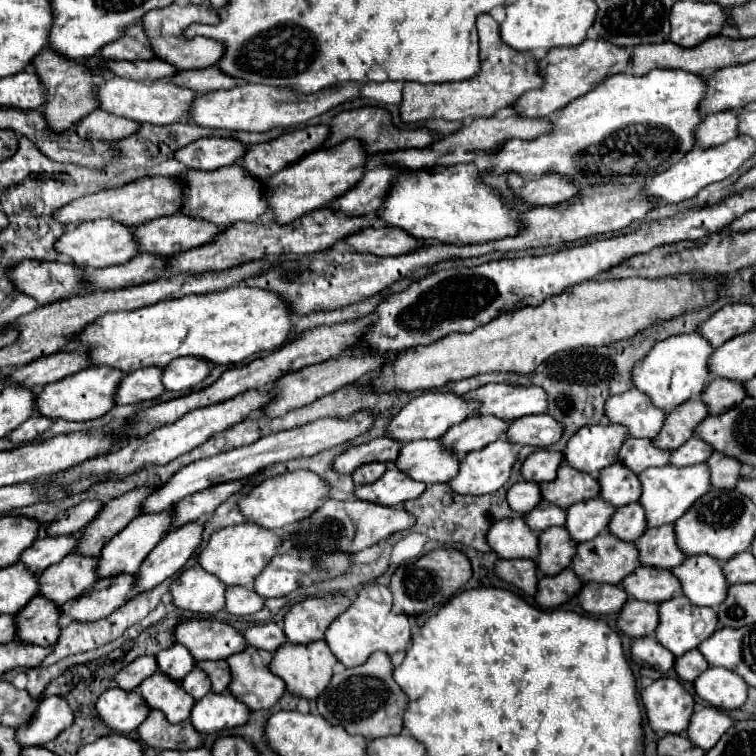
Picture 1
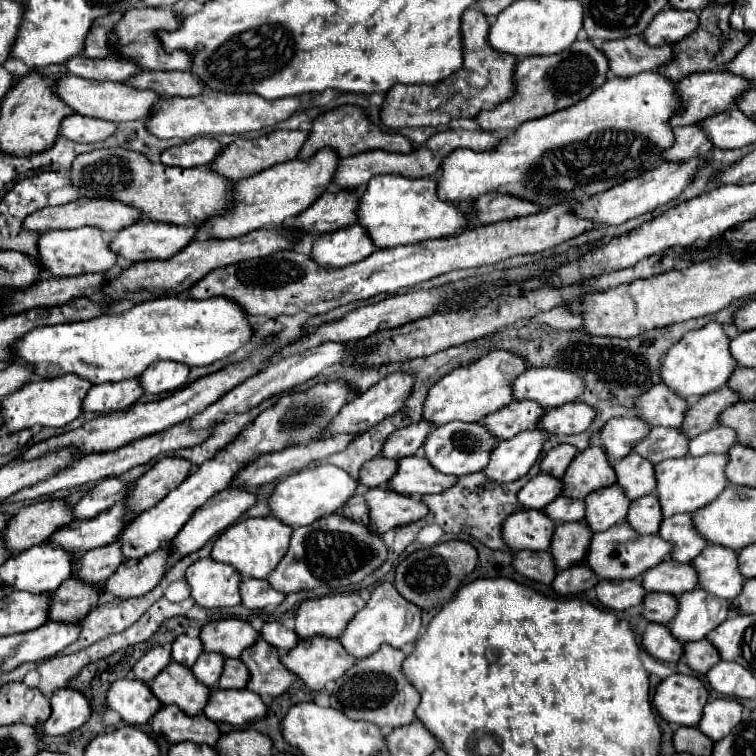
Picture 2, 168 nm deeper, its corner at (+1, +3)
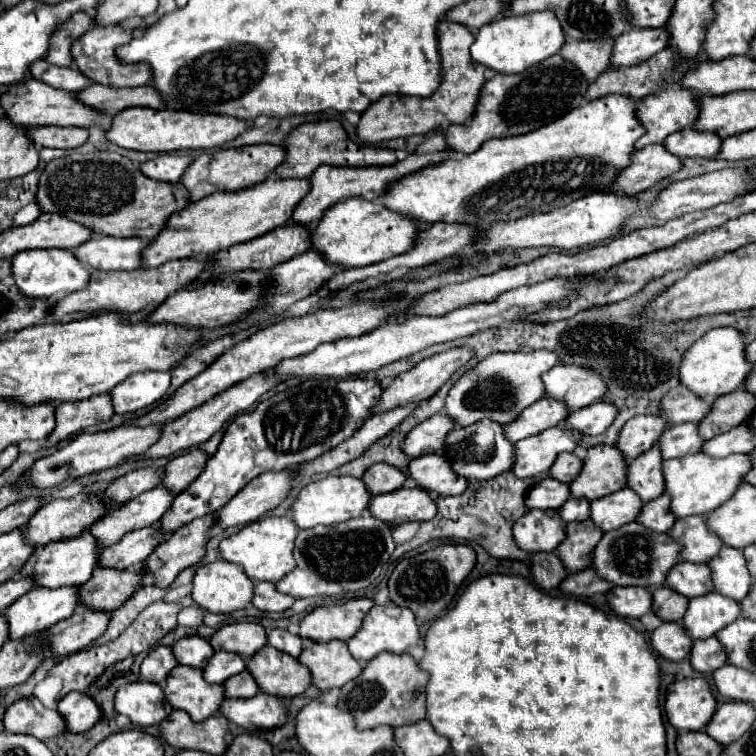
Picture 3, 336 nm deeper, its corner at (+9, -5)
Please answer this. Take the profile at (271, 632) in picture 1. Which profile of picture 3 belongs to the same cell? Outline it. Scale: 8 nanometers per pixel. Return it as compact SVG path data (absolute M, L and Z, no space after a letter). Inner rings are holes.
M271 629L267 633L267 645L275 647L275 649L279 649L279 651L291 655L291 657L299 657L301 647L303 647L301 637L293 635L293 633L285 631L285 629Z

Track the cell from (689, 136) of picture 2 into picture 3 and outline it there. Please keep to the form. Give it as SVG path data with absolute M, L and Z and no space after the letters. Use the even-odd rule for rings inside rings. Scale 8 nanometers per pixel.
M649 145L637 151L637 159L633 159L633 167L621 171L621 179L617 179L617 187L613 191L621 193L641 193L659 183L665 177L671 177L683 167L683 161L669 153L665 145Z

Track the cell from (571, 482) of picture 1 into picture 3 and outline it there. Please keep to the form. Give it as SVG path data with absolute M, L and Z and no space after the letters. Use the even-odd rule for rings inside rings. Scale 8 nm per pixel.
M597 445L587 451L587 457L583 459L583 469L569 487L571 497L595 501L623 489L625 485L627 475L623 455L617 451L617 447Z

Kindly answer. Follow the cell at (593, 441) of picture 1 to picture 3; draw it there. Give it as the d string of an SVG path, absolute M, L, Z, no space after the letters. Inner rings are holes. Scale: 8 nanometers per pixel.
M659 415L633 417L623 425L615 447L621 451L625 461L635 459L637 455L641 455L641 453L649 451L649 447L653 447L653 443L661 437L663 429L667 429L667 427Z

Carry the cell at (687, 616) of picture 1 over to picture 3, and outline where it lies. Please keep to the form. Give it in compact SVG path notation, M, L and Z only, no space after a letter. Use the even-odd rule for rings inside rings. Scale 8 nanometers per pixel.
M713 591L689 599L687 613L681 619L681 627L693 641L697 641L713 637L719 629L727 627L737 617L741 617L739 603L733 603L733 599L725 599Z

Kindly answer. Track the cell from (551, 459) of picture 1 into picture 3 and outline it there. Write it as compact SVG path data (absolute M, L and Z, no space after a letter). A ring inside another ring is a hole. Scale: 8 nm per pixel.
M561 453L553 461L553 465L549 469L549 477L557 479L561 483L571 483L577 477L577 473L581 471L581 465L583 465L583 461L577 455L573 455L573 453Z

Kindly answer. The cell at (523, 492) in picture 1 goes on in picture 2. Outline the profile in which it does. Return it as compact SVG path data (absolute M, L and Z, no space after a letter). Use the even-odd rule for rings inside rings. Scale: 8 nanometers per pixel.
M539 473L519 491L519 503L527 509L543 509L561 495L561 487L561 479L547 473Z

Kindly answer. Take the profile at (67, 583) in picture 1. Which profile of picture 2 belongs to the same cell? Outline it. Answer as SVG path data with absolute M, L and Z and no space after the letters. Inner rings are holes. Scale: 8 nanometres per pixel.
M121 541L103 545L103 547L95 547L95 549L89 549L83 553L73 577L83 579L85 583L105 583L109 579L109 575L113 575L113 571L117 571L121 561L125 561Z

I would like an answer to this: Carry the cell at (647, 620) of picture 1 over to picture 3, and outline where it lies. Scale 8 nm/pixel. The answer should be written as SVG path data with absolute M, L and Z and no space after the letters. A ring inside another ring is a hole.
M659 587L653 593L653 613L661 617L665 623L677 623L683 619L687 607L687 599L669 591L667 587Z

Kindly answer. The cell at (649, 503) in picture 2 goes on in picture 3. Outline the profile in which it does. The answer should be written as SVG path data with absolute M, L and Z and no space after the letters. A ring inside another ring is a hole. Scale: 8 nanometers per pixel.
M661 495L649 503L645 503L637 515L637 523L643 527L657 531L657 533L667 533L669 527L673 527L675 517L669 511L669 497Z

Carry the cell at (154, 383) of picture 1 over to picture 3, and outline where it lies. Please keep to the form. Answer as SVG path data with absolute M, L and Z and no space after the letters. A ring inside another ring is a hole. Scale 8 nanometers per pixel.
M95 395L93 399L83 399L83 401L69 401L69 403L57 403L57 427L49 435L49 441L45 445L57 445L61 439L71 437L73 433L109 421L115 411L113 411L113 399L111 395Z

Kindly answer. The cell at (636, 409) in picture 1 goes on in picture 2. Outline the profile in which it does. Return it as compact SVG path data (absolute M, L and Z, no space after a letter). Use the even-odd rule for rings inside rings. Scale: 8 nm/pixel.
M659 383L637 399L637 409L639 417L653 427L681 427L689 403L687 399L681 399L675 391L669 391L665 383Z

